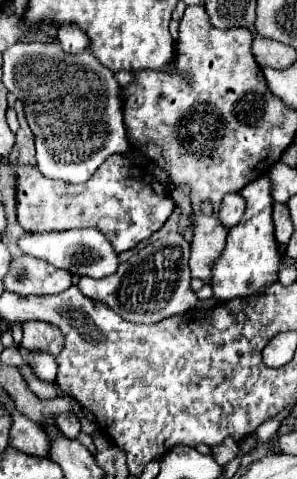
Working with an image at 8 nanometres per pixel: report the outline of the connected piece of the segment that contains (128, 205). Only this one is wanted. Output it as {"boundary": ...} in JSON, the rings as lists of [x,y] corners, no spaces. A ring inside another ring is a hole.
{"boundary":[[[112,154],[84,184],[44,178],[36,164],[24,164],[16,172],[16,218],[28,232],[98,228],[108,236],[116,252],[124,252],[158,232],[174,208],[176,202],[166,186],[162,186],[150,170],[140,168],[124,154]]]}

